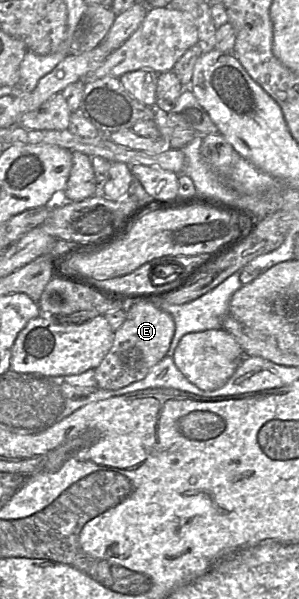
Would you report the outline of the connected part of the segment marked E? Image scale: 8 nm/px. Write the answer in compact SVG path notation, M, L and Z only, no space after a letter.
M136 299L126 313L126 320L114 333L111 349L95 369L96 381L105 390L118 390L144 379L167 355L175 333L172 315L147 299Z

